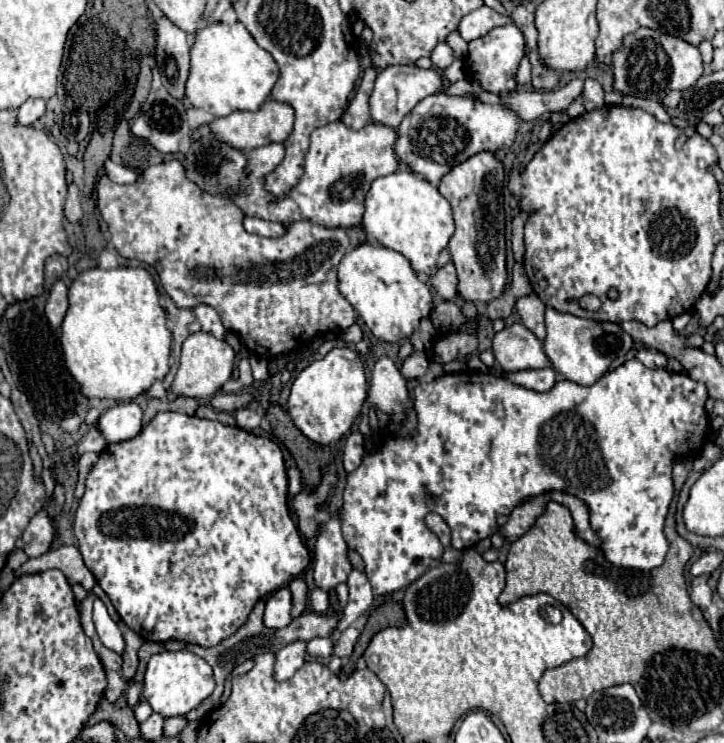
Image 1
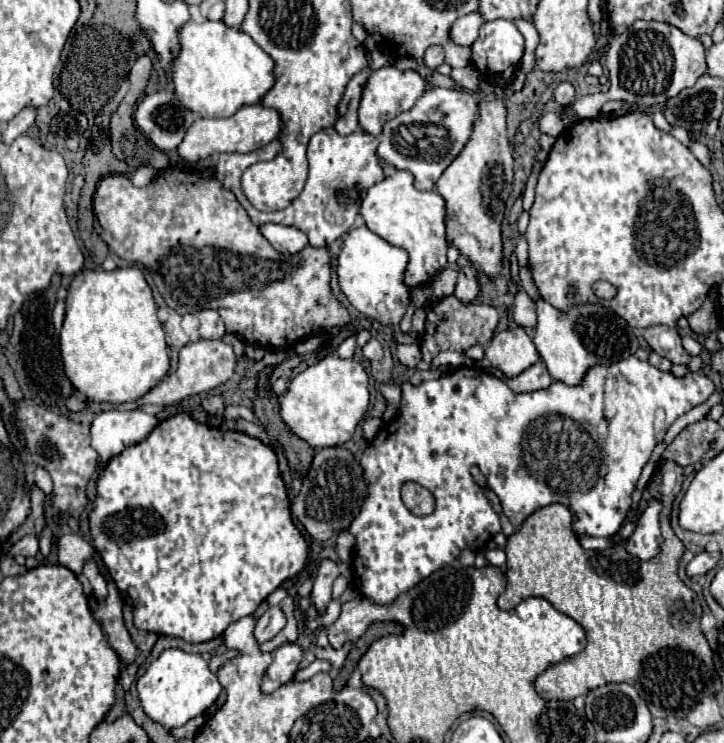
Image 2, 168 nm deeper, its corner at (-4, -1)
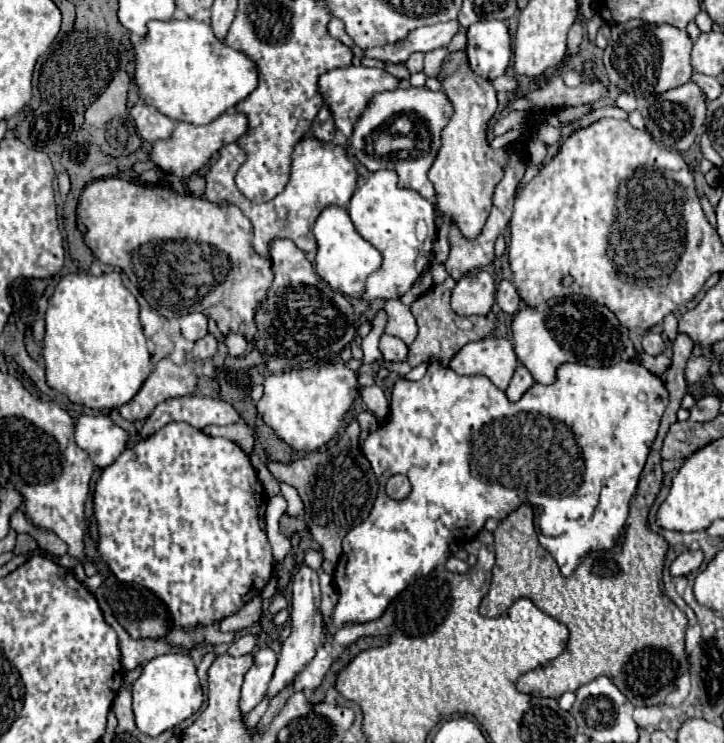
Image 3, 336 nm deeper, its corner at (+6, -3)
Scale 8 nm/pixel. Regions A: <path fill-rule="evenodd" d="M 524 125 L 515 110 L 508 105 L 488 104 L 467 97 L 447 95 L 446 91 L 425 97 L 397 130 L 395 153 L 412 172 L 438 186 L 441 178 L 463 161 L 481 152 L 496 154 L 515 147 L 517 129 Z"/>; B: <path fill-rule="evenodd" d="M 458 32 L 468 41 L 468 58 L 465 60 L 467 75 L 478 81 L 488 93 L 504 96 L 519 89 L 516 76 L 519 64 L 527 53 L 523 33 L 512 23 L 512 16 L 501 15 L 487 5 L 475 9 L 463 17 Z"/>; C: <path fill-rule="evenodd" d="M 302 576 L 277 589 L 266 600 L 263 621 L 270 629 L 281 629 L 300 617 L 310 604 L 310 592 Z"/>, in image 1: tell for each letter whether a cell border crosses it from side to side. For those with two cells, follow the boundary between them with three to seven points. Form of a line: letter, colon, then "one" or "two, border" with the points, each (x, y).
A: one
B: two, border (511, 22), (495, 26), (483, 36), (468, 42)
C: two, border (288, 585), (291, 594), (290, 615), (292, 617)

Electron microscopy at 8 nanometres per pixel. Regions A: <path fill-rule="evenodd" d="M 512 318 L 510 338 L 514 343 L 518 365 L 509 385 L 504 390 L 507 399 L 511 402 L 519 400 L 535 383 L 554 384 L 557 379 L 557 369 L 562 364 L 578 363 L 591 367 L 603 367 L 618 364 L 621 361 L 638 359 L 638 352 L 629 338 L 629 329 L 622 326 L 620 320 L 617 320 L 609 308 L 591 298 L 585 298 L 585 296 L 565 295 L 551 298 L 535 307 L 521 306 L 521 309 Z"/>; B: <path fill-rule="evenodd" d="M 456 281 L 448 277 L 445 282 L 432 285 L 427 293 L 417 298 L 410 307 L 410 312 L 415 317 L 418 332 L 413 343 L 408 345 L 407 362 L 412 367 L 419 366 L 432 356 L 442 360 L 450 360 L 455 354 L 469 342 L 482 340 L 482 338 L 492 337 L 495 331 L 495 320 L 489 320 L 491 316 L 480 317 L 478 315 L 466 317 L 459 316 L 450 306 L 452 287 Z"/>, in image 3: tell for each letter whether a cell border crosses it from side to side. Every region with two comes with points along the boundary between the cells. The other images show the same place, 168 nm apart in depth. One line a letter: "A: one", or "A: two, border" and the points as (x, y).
A: two, border (518, 363), (520, 362), (524, 365), (535, 382)
B: one

